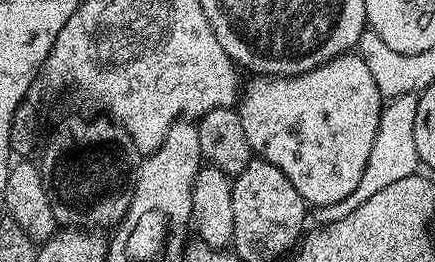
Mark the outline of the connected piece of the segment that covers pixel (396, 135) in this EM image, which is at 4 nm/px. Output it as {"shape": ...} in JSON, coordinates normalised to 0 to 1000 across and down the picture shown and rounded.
{"shape":[[[915,370],[885,397],[883,450],[878,473],[869,481],[864,538],[855,553],[855,599],[846,599],[846,630],[837,630],[837,676],[828,676],[828,706],[818,706],[818,721],[809,721],[809,737],[800,737],[791,767],[772,782],[729,794],[726,821],[731,821],[733,855],[770,851],[782,844],[782,828],[800,828],[800,813],[809,813],[809,798],[818,798],[825,782],[837,782],[837,767],[846,767],[855,737],[910,691],[922,691],[926,676],[949,668],[963,649],[956,534],[947,527],[947,477],[956,462],[959,397],[959,374],[952,370]]]}

